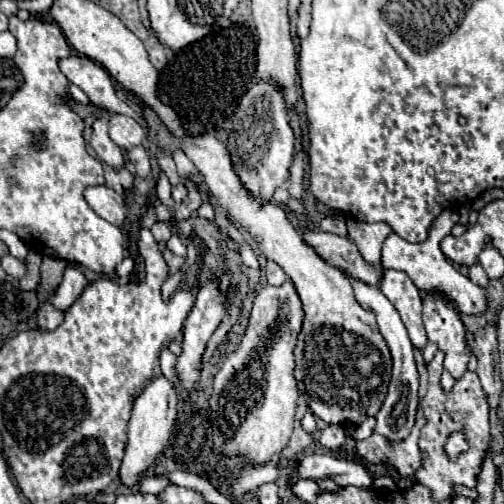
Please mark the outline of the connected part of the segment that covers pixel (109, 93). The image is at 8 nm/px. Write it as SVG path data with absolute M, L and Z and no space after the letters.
M72 54L68 58L62 58L58 66L64 72L64 76L90 98L92 104L104 108L110 114L116 112L116 114L132 116L132 118L136 116L136 112L128 104L116 98L110 74L94 60L82 54Z

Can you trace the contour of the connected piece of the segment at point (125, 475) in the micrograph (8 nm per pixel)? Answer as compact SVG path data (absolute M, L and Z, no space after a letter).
M160 374L136 398L132 408L132 418L128 422L128 444L126 444L124 460L120 466L120 480L124 486L130 486L130 488L136 486L138 478L154 464L156 456L164 450L178 414L178 396L180 396L178 388L164 374Z

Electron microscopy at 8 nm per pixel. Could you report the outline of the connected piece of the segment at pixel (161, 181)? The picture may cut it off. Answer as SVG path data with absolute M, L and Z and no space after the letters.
M160 172L160 176L158 176L156 190L158 190L158 198L162 200L162 204L170 210L170 214L174 214L178 206L176 206L174 198L172 198L172 188L170 188L170 182L168 182L168 178L166 178L166 174L164 174L164 172Z

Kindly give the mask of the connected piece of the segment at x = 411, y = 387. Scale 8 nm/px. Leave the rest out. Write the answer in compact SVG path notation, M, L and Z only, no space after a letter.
M352 282L354 286L354 296L358 300L358 304L370 312L376 314L378 320L378 328L384 336L384 340L390 346L392 352L392 360L394 360L394 368L392 368L392 378L388 384L388 394L386 400L380 408L380 412L376 414L376 428L374 432L390 438L390 440L402 440L410 434L412 426L414 426L414 414L416 414L416 404L418 404L418 370L416 370L416 362L414 362L414 352L412 352L412 342L406 334L406 326L400 320L396 308L388 302L388 298L376 288L376 286L368 286L364 282Z

